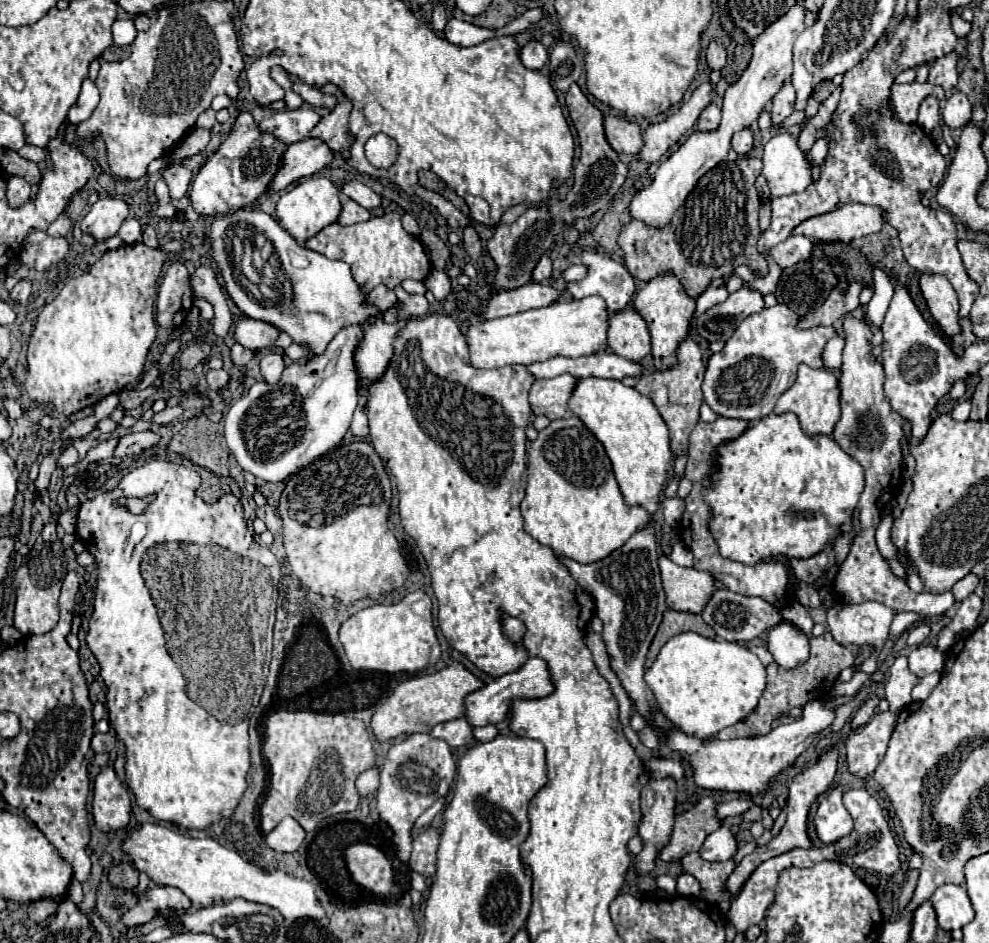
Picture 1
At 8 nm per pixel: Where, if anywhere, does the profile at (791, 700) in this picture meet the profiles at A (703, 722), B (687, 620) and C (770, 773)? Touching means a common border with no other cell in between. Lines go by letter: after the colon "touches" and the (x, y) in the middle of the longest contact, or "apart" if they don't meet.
A: touches (753, 709)
B: apart
C: touches (745, 737)

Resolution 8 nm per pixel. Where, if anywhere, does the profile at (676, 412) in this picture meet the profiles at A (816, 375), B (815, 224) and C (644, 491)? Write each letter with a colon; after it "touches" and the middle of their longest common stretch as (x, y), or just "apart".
A: apart
B: apart
C: touches (661, 417)

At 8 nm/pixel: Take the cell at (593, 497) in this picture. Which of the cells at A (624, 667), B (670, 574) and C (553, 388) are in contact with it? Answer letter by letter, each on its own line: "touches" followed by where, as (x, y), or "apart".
A: touches (610, 552)
B: apart
C: touches (562, 418)

